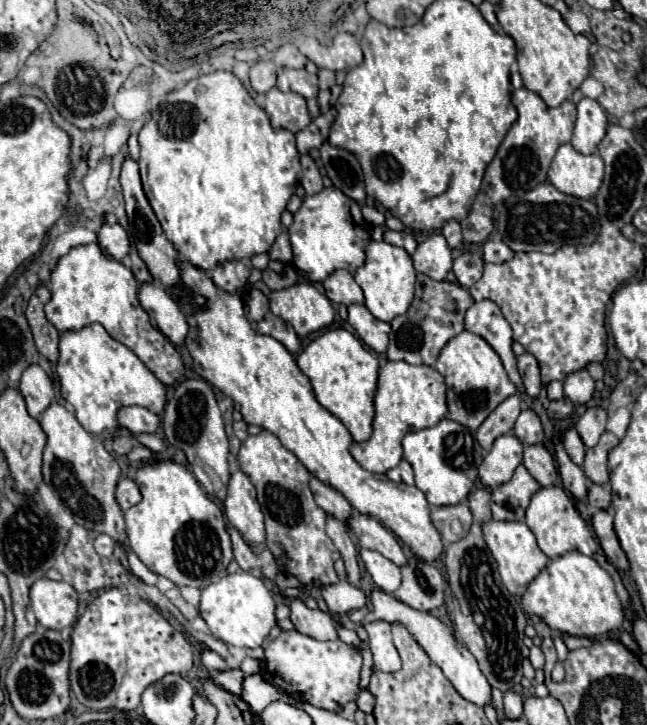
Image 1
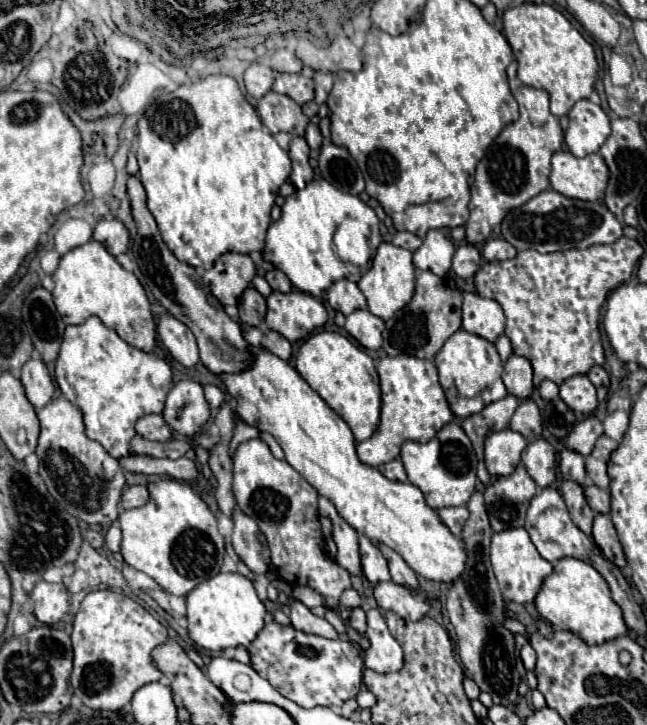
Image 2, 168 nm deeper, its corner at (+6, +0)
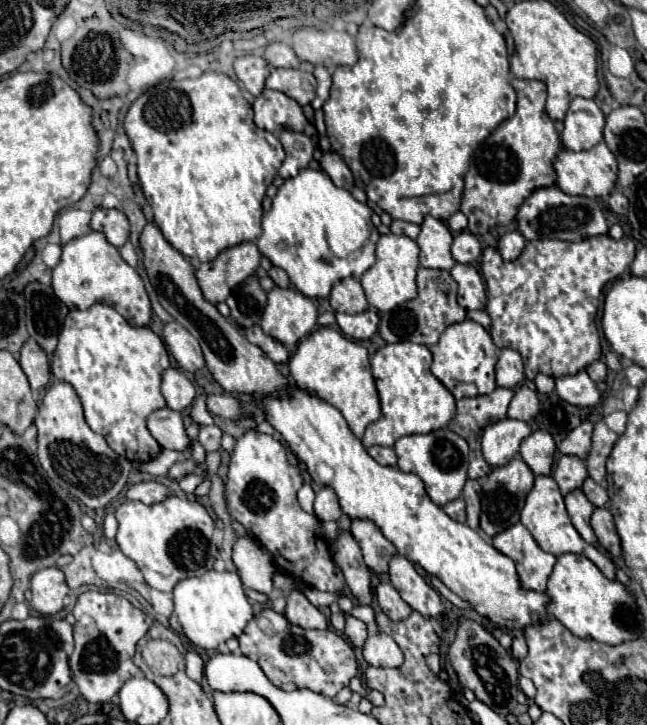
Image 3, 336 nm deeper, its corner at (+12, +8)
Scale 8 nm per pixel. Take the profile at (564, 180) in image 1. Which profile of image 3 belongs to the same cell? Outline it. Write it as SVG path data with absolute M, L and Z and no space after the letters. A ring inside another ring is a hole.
M600 142L594 148L584 150L584 152L562 150L556 156L554 168L556 168L556 174L558 174L556 186L562 192L570 194L570 196L586 196L586 198L608 196L616 188L616 182L618 182L618 162L616 162L616 156L610 152L610 148L604 142Z

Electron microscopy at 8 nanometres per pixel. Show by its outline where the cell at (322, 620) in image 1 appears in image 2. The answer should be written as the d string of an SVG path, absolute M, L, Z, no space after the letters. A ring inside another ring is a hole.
M294 600L290 604L290 620L292 620L292 626L300 632L306 632L306 634L316 634L316 636L324 636L324 638L330 638L330 640L336 640L338 638L338 632L324 620L324 618L318 618L314 616L302 602Z

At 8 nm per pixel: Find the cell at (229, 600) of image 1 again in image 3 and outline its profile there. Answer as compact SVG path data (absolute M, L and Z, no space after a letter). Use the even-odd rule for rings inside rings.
M208 570L200 578L188 578L176 584L174 592L174 612L170 616L170 626L174 632L184 634L194 646L204 650L216 650L230 638L240 636L244 626L252 620L252 606L244 594L244 586L236 572L216 572Z

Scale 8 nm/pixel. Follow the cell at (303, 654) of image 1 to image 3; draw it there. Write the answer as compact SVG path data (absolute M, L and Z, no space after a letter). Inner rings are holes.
M272 608L256 614L238 636L240 650L264 670L268 680L282 690L308 688L312 692L334 698L338 690L348 686L356 676L358 664L352 646L334 630L304 630L288 624L288 620Z

